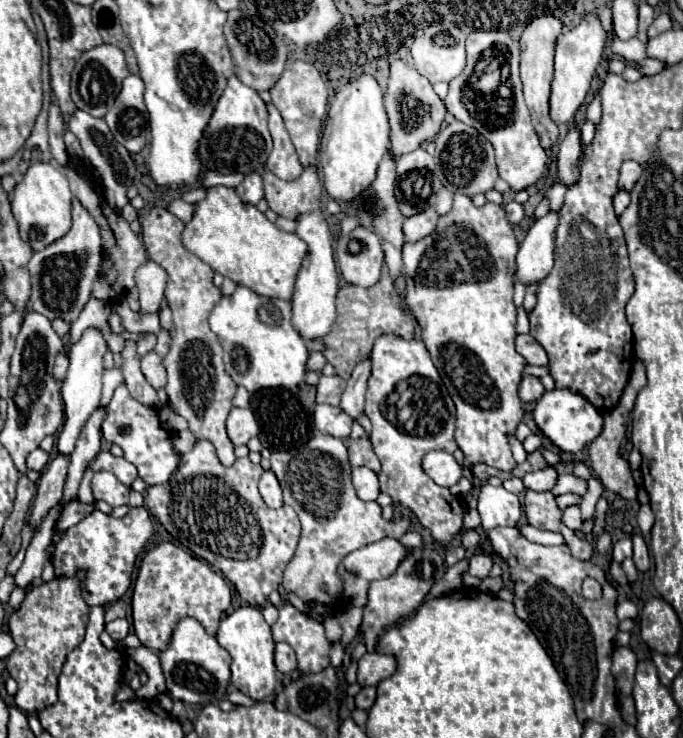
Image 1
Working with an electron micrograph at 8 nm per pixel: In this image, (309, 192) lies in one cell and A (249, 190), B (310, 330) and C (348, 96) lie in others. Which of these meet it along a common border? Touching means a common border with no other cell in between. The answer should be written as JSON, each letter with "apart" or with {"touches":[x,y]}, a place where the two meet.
{"A":{"touches":[262,184]},"B":{"touches":[308,213]},"C":{"touches":[321,178]}}

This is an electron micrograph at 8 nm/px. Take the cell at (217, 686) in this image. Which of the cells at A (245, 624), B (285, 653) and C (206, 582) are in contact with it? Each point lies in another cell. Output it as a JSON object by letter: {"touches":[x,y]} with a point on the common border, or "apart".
{"A":{"touches":[228,656]},"B":"apart","C":{"touches":[176,625]}}

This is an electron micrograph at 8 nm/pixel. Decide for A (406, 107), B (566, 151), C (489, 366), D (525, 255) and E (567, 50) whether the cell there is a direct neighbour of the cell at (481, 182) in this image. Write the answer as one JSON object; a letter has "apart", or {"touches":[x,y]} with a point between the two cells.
{"A":{"touches":[438,131]},"B":"apart","C":{"touches":[462,193]},"D":"apart","E":"apart"}

